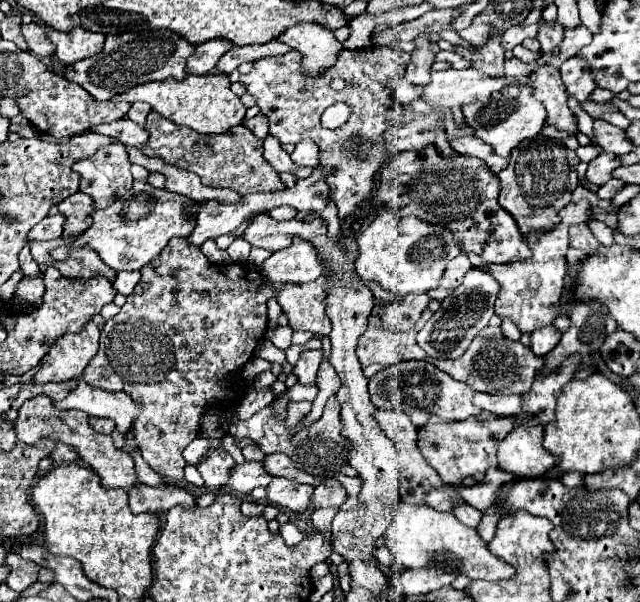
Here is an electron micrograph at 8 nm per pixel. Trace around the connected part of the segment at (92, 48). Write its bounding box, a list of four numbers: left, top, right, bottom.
[47,27,105,65]

